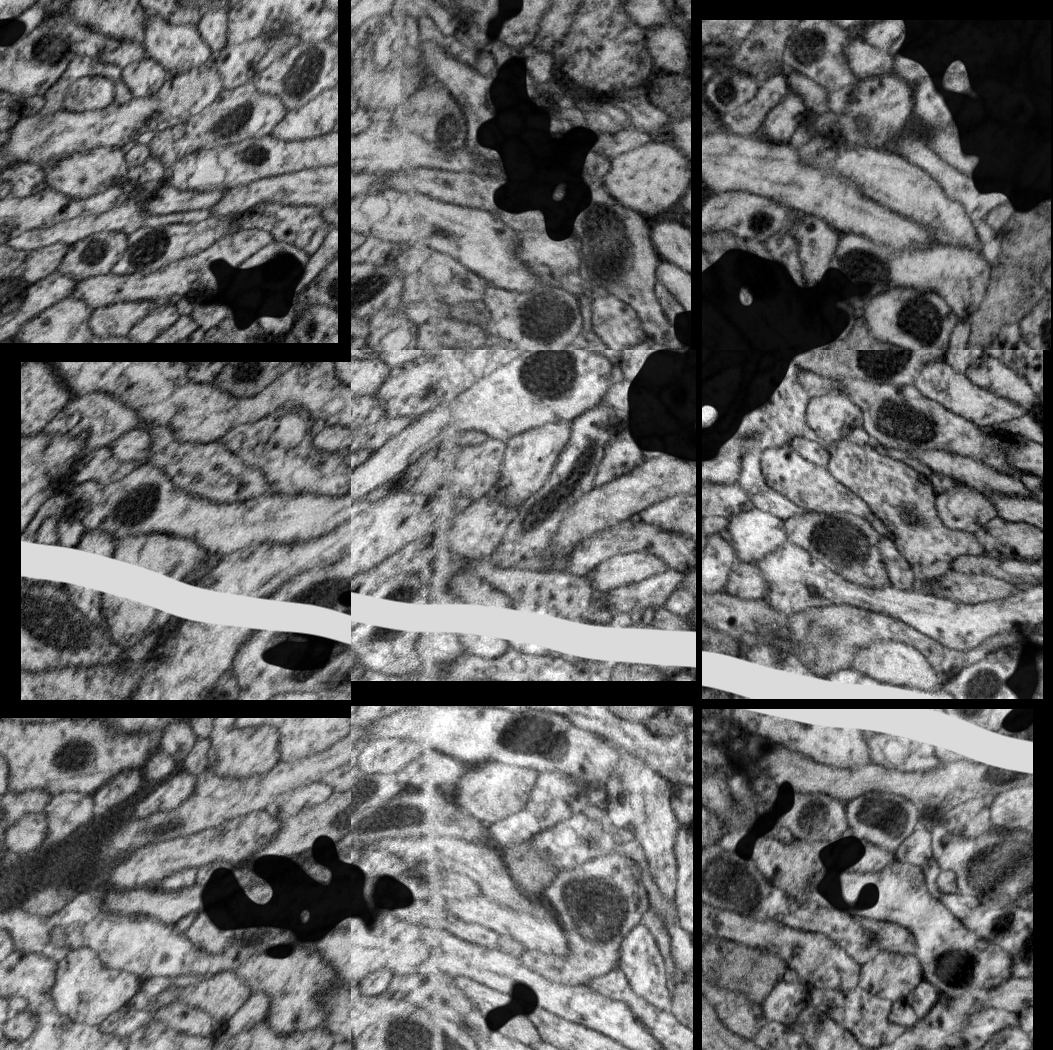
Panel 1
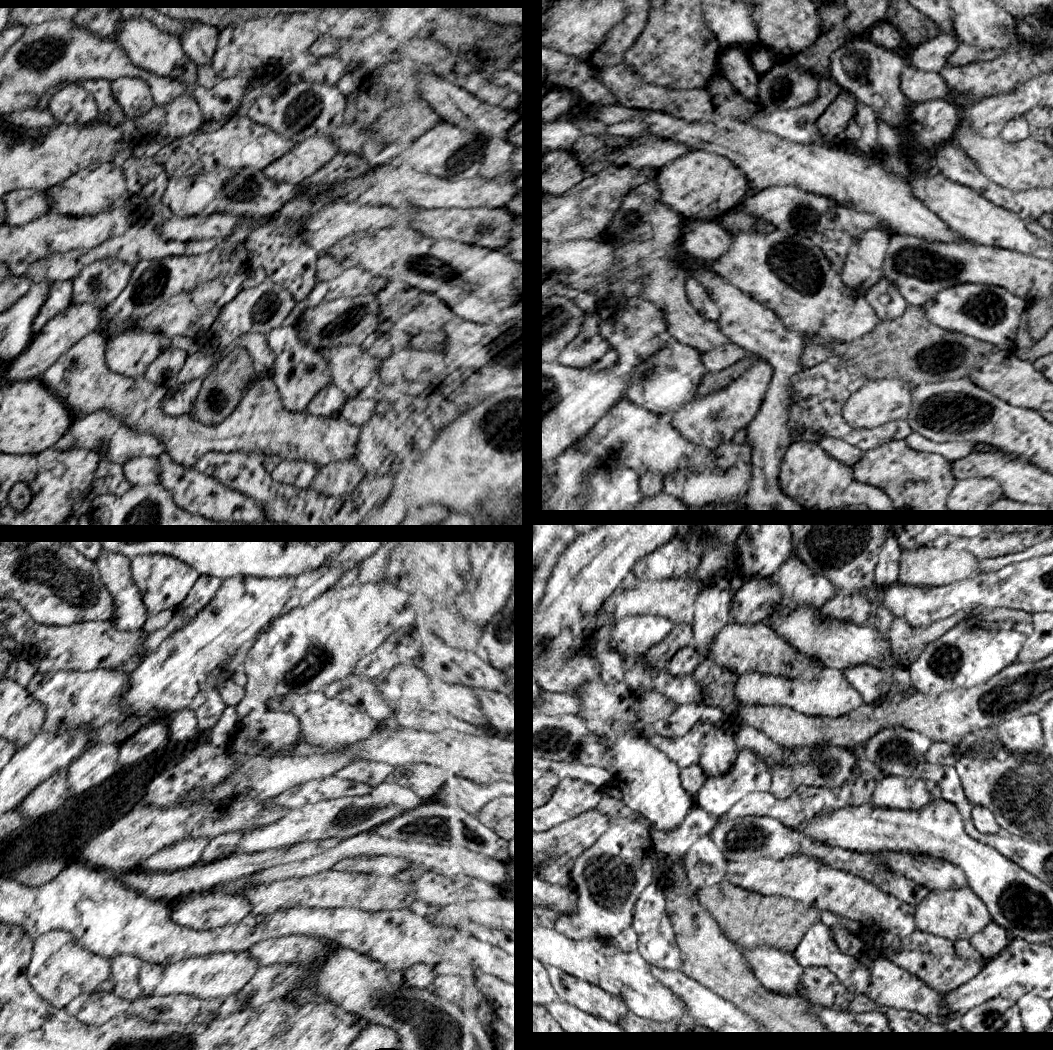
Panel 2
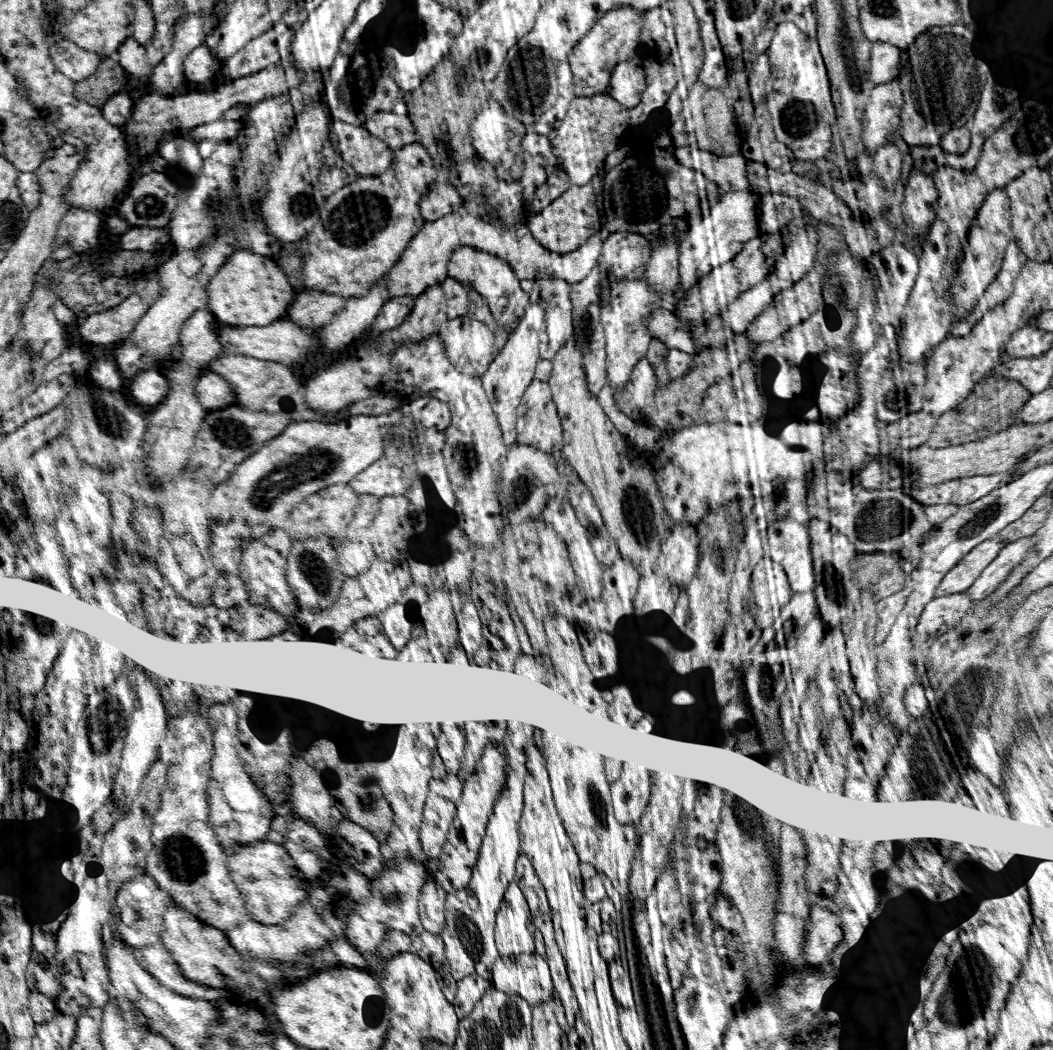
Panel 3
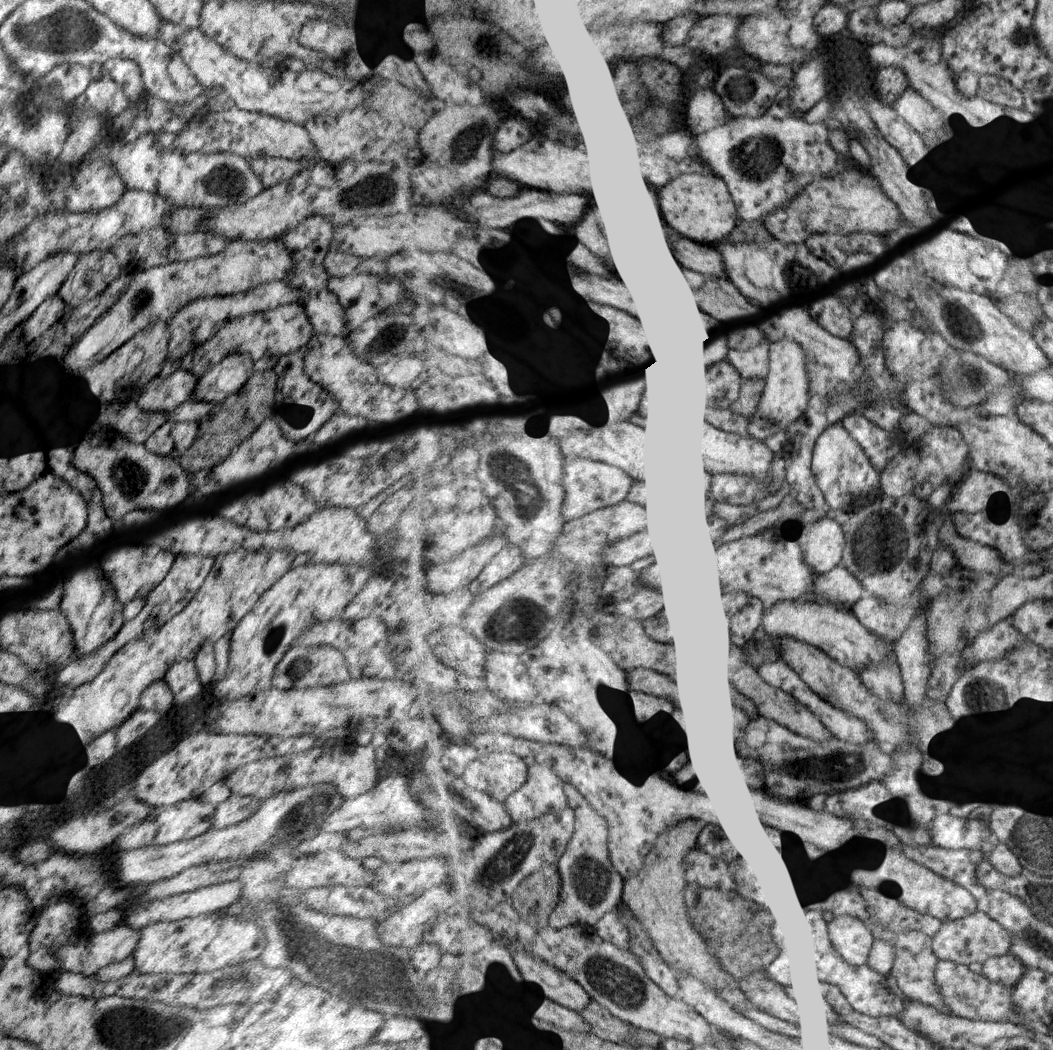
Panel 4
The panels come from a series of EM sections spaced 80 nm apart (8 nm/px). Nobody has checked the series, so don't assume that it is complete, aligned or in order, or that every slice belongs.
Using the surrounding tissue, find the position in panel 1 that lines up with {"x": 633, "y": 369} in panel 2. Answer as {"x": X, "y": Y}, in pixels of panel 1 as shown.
{"x": 631, "y": 351}

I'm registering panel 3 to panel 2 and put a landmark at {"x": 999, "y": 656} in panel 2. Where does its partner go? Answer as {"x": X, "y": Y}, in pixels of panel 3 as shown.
{"x": 811, "y": 64}

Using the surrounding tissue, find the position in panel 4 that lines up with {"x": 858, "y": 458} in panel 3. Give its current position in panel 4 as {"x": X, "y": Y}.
{"x": 644, "y": 824}

